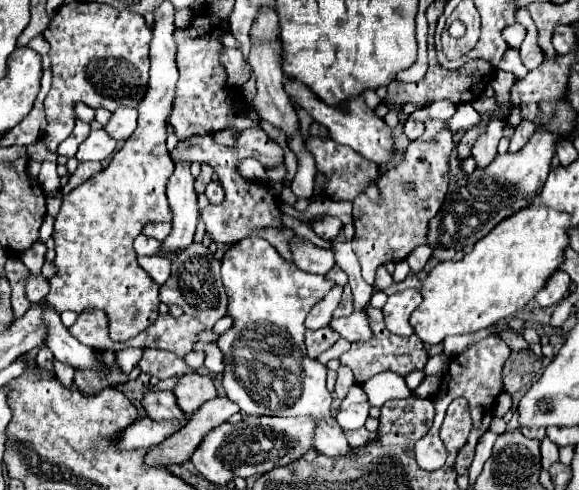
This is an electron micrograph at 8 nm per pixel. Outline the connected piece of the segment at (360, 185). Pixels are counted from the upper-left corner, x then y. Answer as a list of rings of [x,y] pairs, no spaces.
[[[312,136],[306,140],[306,148],[314,154],[318,172],[328,174],[328,178],[330,178],[330,182],[326,184],[326,198],[330,198],[330,200],[354,200],[360,192],[366,192],[378,176],[378,164],[376,162],[362,158],[350,146],[336,144],[330,138],[314,138]]]

